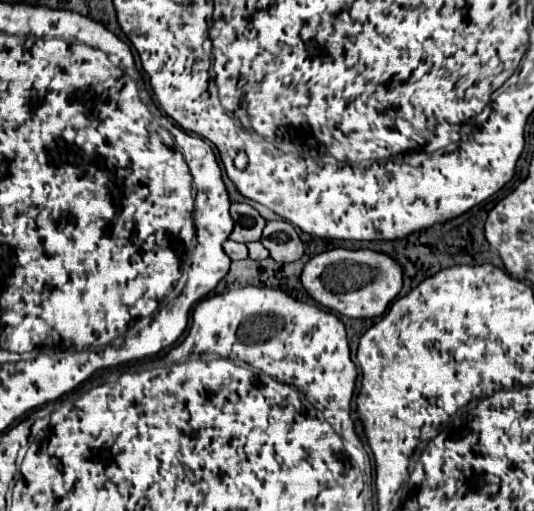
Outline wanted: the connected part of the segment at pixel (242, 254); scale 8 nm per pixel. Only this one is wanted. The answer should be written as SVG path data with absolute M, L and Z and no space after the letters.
M226 240L226 242L224 242L224 252L226 252L232 260L248 258L248 248L246 248L246 244L238 244L238 242L232 242L232 240Z

